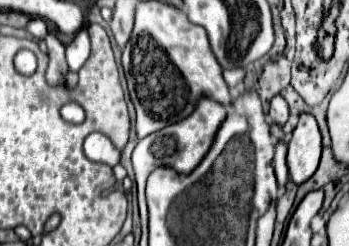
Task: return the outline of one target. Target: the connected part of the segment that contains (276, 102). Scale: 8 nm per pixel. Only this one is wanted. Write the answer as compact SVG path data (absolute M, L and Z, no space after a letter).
M280 94L272 98L268 116L272 118L272 122L276 122L276 124L280 124L280 126L286 124L286 120L288 120L288 104L286 104L286 100L284 100Z

